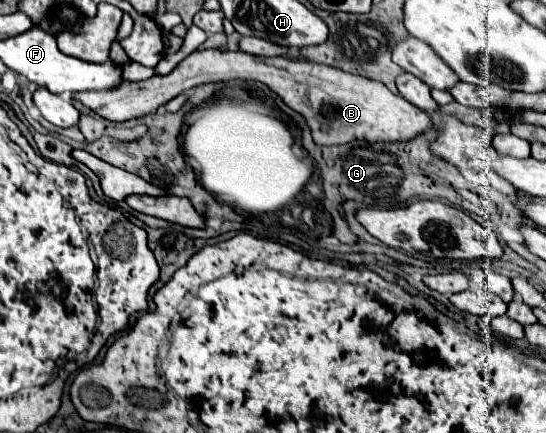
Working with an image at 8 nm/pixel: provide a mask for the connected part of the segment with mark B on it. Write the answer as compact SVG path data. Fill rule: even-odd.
M196 50L186 56L168 76L154 76L142 82L124 82L102 92L78 92L72 98L80 100L106 120L124 122L148 112L156 112L168 100L194 86L224 80L256 80L266 84L286 102L286 106L304 116L318 146L336 146L352 140L408 140L432 126L430 116L424 110L412 106L402 96L392 94L380 82L308 60L292 60L286 56L262 58L230 50Z

